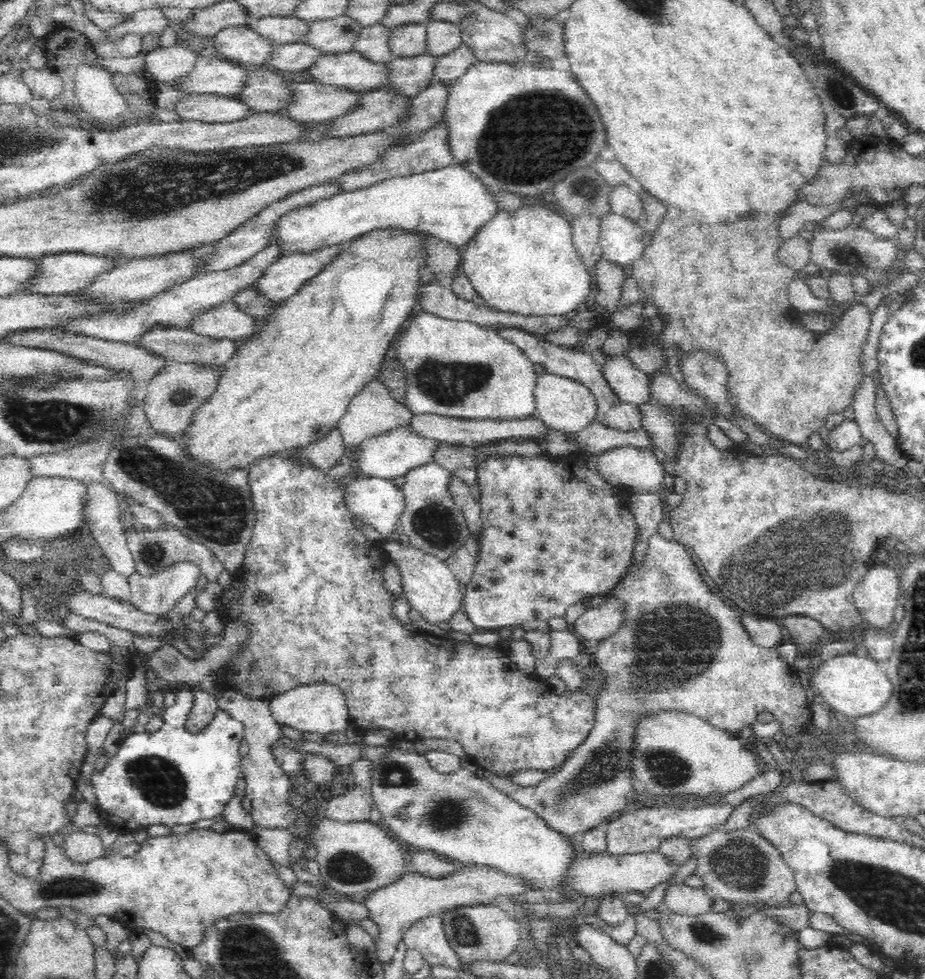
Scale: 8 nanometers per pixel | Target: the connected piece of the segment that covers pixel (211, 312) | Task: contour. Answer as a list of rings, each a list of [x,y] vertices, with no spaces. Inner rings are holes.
[[[226,301],[199,314],[188,328],[199,335],[246,341],[259,331],[260,325],[256,325],[256,316],[240,310],[234,301]]]

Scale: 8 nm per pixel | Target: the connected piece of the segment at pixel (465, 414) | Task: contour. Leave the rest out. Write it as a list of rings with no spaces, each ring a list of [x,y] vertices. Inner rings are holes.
[[[417,309],[398,338],[390,368],[402,367],[406,394],[402,402],[413,414],[431,413],[455,419],[518,420],[535,416],[536,364],[519,346],[503,339],[497,331],[475,322],[448,320]]]

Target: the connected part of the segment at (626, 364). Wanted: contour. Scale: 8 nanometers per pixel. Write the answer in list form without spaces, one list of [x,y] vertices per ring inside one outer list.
[[[625,354],[610,355],[601,361],[601,371],[608,385],[622,402],[633,405],[650,402],[650,377]]]

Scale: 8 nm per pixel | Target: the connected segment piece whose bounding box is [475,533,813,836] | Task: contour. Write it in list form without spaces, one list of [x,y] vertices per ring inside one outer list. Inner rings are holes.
[[[660,533],[652,535],[649,538],[649,547],[647,555],[645,556],[645,563],[640,565],[634,564],[632,560],[631,567],[627,569],[627,572],[623,575],[623,579],[619,581],[619,584],[612,589],[610,598],[622,599],[624,603],[624,622],[623,626],[619,628],[619,633],[615,633],[614,636],[607,637],[604,642],[600,642],[598,646],[598,654],[594,656],[596,660],[596,668],[604,674],[604,682],[606,682],[606,688],[600,692],[600,698],[596,701],[596,716],[595,723],[587,736],[587,740],[578,746],[574,752],[571,753],[572,758],[568,758],[564,762],[562,770],[556,774],[546,778],[536,786],[522,786],[514,783],[511,777],[501,777],[492,774],[491,771],[484,771],[483,768],[477,768],[475,774],[478,778],[486,780],[492,783],[498,790],[505,792],[511,799],[516,800],[522,806],[531,808],[540,819],[543,819],[547,823],[547,826],[554,831],[557,831],[560,835],[574,836],[578,832],[589,831],[590,828],[597,827],[598,824],[602,823],[602,820],[607,820],[616,814],[616,812],[624,812],[626,810],[626,802],[632,800],[634,796],[634,790],[632,790],[632,784],[630,784],[630,778],[632,778],[632,761],[633,752],[636,748],[636,726],[642,718],[646,715],[652,714],[654,711],[684,711],[691,715],[699,716],[706,722],[710,723],[714,727],[719,727],[722,730],[730,731],[734,734],[739,734],[742,728],[750,727],[751,724],[757,721],[757,716],[763,712],[769,712],[774,715],[774,720],[780,722],[779,733],[784,734],[788,738],[794,736],[812,734],[812,711],[810,710],[810,702],[803,695],[801,690],[800,680],[798,675],[791,666],[791,663],[784,662],[776,649],[770,649],[760,647],[753,644],[751,637],[748,632],[744,629],[741,624],[740,616],[736,610],[728,610],[724,608],[724,602],[714,593],[708,589],[708,585],[705,584],[694,561],[690,559],[690,554],[684,548],[684,545],[678,543],[678,541],[668,541],[662,537]]]

